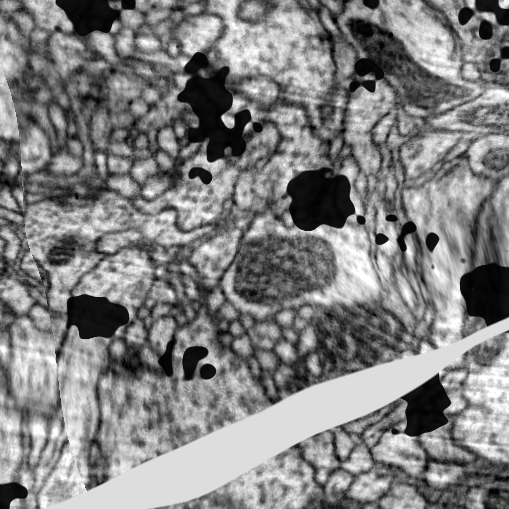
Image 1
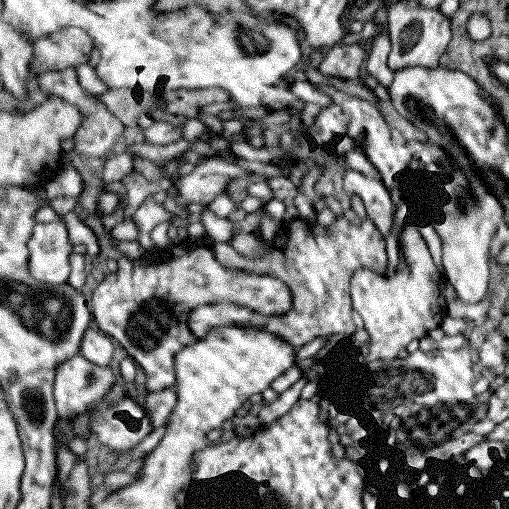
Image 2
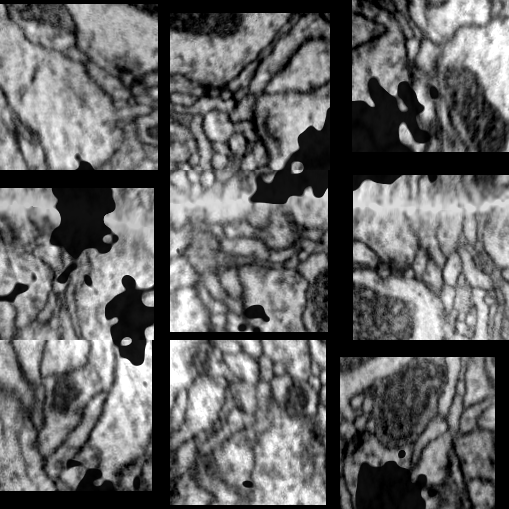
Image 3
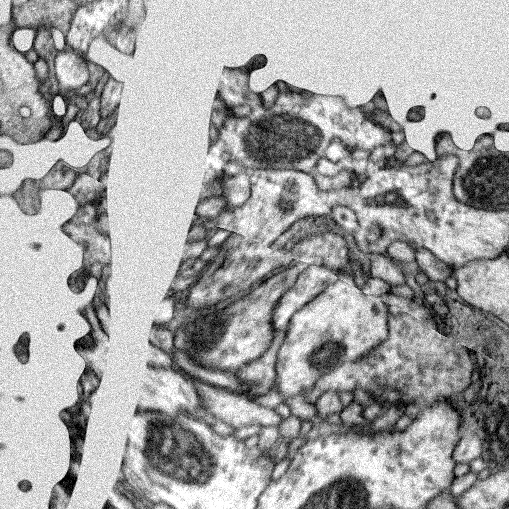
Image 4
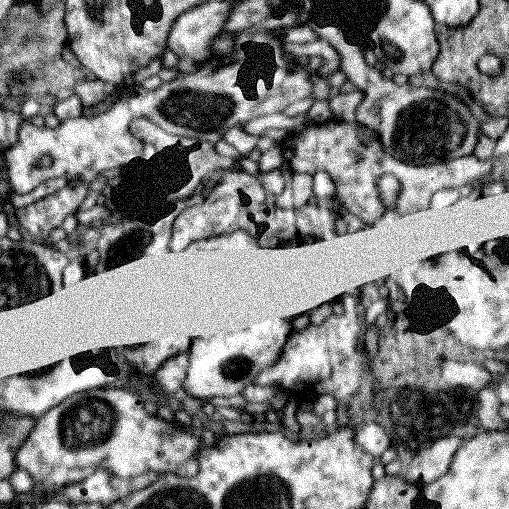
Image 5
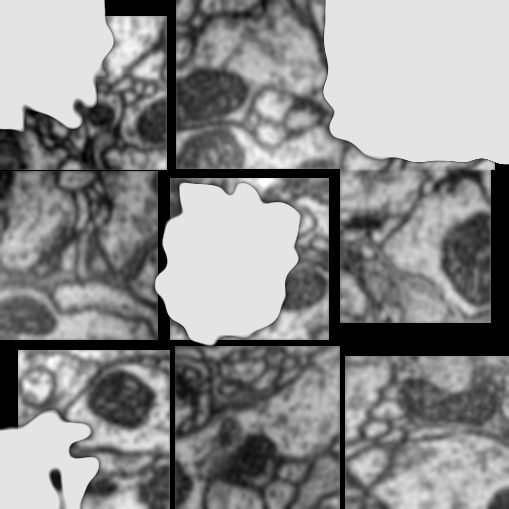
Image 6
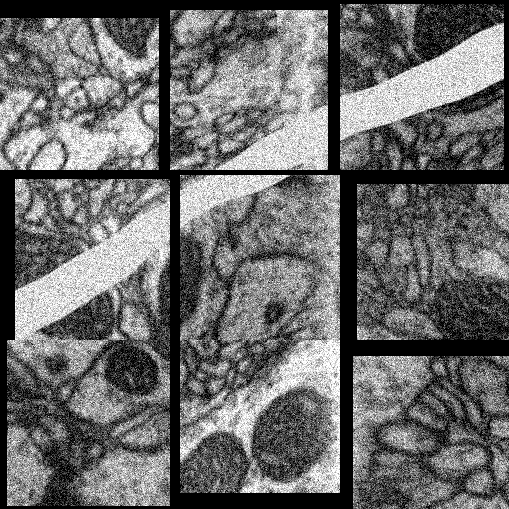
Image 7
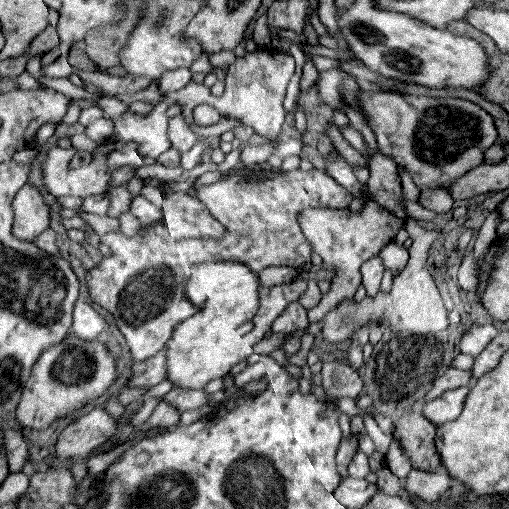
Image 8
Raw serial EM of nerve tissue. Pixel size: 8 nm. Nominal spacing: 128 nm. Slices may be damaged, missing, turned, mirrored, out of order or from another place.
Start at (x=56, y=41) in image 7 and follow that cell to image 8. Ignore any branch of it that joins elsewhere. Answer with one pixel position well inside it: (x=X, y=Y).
(x=78, y=59)

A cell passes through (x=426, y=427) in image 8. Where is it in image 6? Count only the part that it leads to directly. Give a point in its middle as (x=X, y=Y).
(x=330, y=476)

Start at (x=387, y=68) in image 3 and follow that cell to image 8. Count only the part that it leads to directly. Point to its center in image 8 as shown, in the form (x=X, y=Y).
(x=336, y=88)

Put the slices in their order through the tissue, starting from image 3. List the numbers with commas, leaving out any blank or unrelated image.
3, 1, 2, 8, 7, 5, 4, 6

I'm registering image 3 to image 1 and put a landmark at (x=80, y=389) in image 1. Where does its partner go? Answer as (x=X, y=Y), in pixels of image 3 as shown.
(x=130, y=427)

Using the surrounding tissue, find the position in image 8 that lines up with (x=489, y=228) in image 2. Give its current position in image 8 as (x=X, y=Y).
(x=470, y=157)

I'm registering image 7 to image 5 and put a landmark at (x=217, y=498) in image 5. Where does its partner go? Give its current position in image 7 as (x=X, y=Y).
(x=247, y=434)

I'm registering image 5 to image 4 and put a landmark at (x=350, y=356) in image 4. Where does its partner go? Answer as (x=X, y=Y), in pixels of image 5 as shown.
(x=262, y=362)

